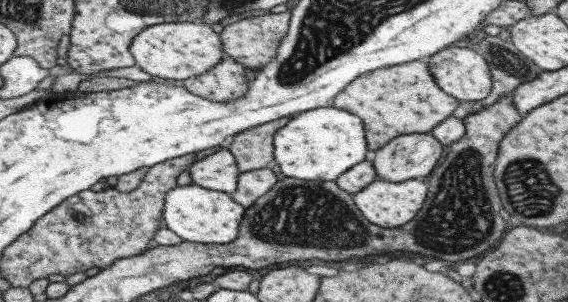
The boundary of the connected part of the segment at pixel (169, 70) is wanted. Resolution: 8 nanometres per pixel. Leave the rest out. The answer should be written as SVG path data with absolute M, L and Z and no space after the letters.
M201 21L152 24L137 33L129 43L135 64L153 79L186 79L208 71L224 56L218 34Z

